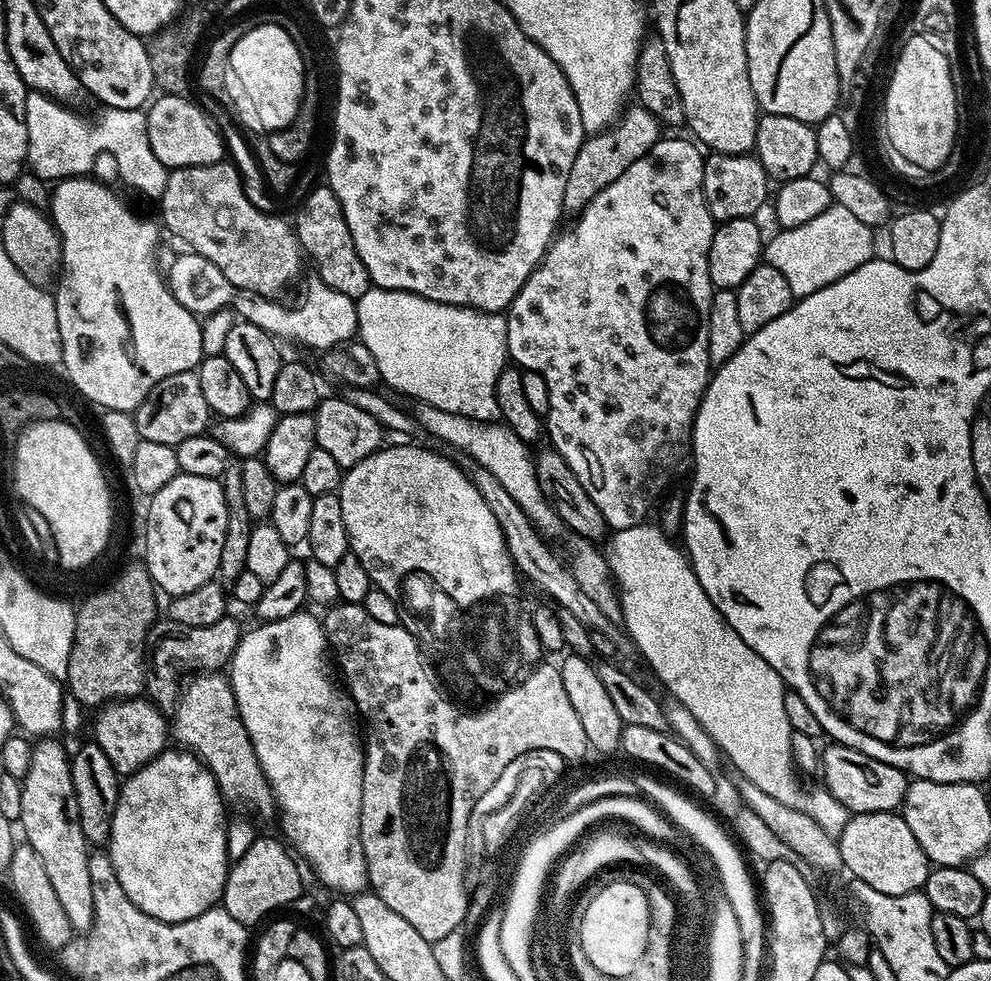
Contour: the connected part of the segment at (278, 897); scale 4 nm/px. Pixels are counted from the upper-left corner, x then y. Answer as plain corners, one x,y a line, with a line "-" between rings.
261,835
254,846
250,846
250,850
246,850
246,854
242,854
242,858
238,858
229,867
222,907
242,925
253,926
263,916
268,918
276,914
271,912
276,912
279,908
287,909
302,893
300,868
296,865
295,858
287,852
289,849
285,841
280,840
271,840
270,837

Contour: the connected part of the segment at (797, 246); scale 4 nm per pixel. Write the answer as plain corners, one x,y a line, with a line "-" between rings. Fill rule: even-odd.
839,206
828,208
822,214
818,214
818,218
810,218
810,222
802,222
802,226
780,228
777,233
773,240
769,239
765,243
762,256
766,263
774,266
774,270
779,270
782,278
786,278
786,283
790,285
793,297
796,298
809,296
838,282
838,278
858,270
858,266
862,266
874,256
874,252
872,252
873,229
858,222
858,218
854,218
854,214
850,214
850,210

